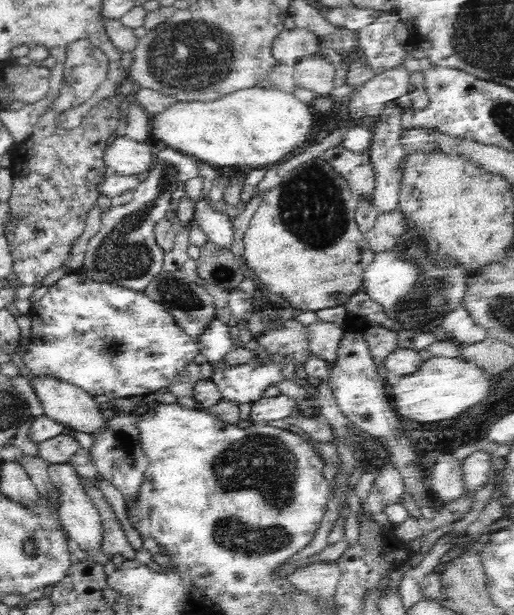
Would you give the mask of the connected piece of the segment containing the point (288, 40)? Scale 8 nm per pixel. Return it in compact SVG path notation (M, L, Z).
M307 28L285 29L272 45L272 54L278 63L295 67L303 57L319 52L320 39Z

